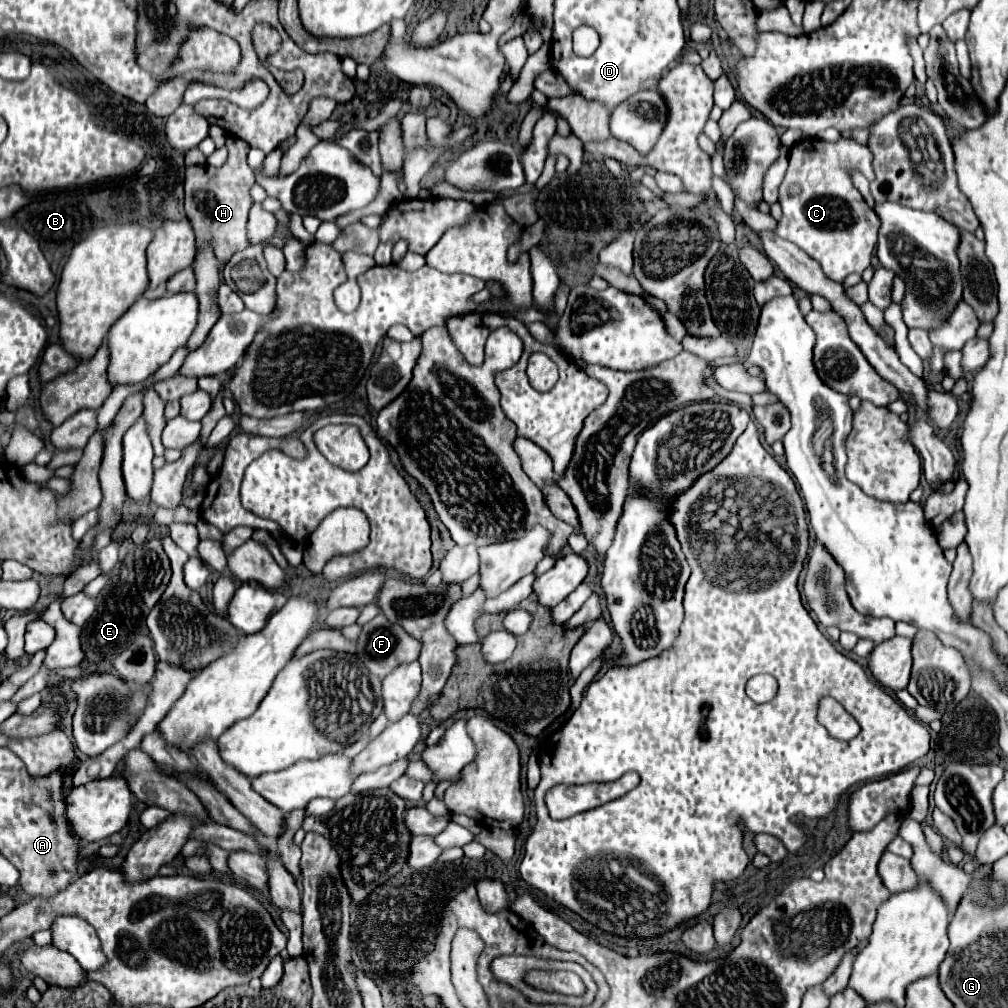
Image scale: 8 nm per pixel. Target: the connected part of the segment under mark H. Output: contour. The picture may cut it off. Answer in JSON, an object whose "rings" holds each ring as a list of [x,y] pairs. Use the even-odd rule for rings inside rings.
{"rings":[[[228,136],[226,144],[228,157],[226,164],[220,168],[214,166],[188,166],[186,178],[184,178],[184,190],[186,190],[186,216],[194,228],[196,240],[200,246],[212,242],[214,252],[220,262],[228,262],[234,252],[248,248],[248,236],[246,236],[246,222],[248,222],[248,210],[252,206],[250,188],[256,182],[254,172],[247,163],[247,155],[250,150],[246,142],[232,136]]]}

